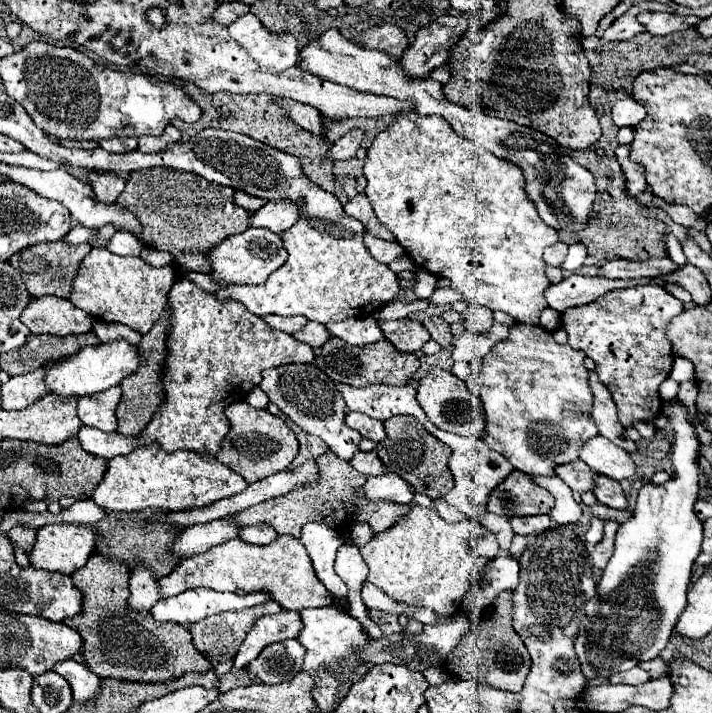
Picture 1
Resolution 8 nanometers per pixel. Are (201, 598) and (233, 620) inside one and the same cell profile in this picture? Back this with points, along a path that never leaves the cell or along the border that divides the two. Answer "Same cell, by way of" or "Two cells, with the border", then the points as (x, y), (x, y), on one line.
Two cells, with the border (190, 625), (224, 611), (250, 609), (250, 607), (256, 607), (256, 605), (261, 605), (271, 600)

